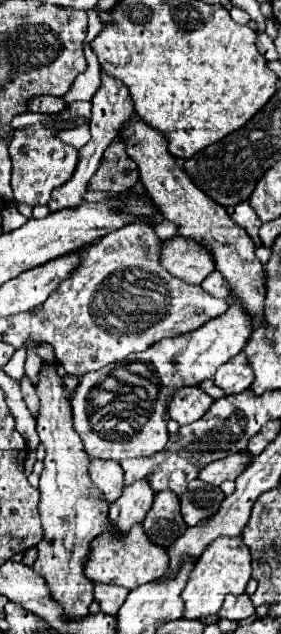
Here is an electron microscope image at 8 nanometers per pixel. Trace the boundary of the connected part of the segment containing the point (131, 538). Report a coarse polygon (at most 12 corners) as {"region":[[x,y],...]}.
{"region":[[112,520],[92,540],[84,574],[128,590],[160,578],[168,552],[142,524]]}

